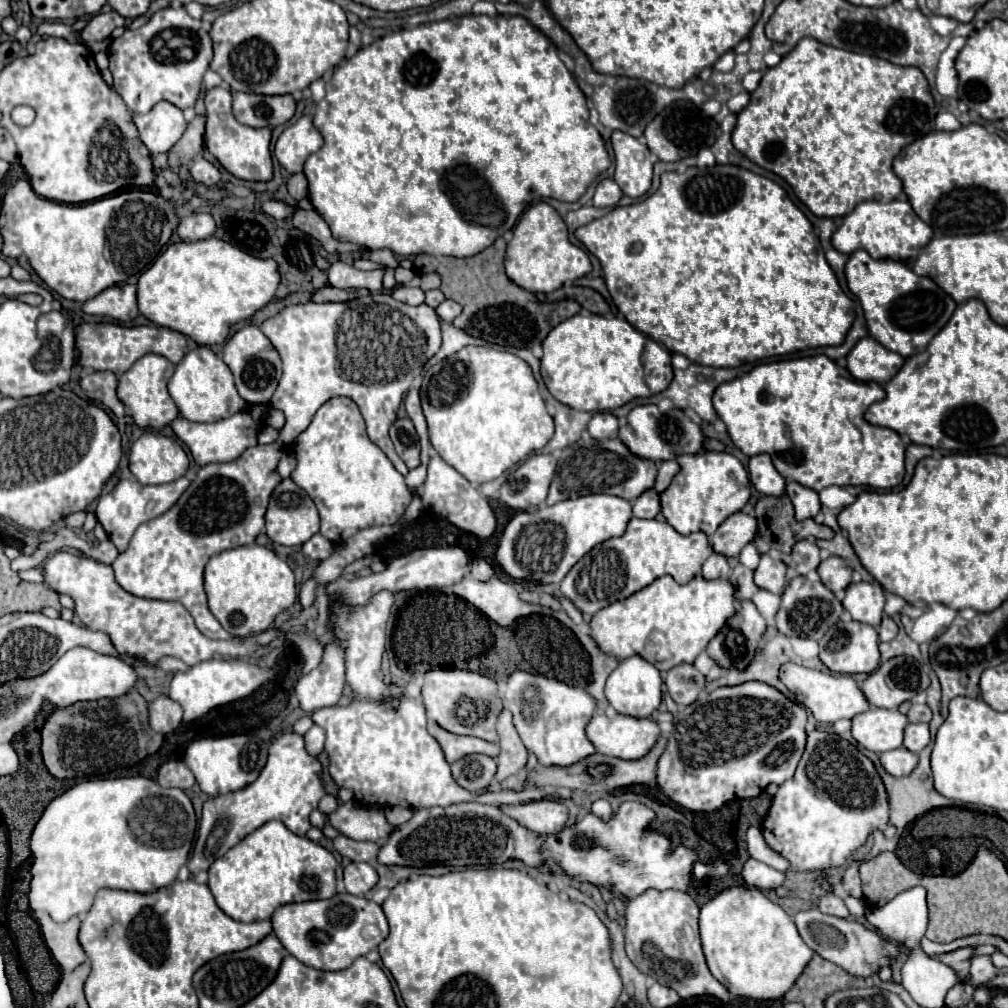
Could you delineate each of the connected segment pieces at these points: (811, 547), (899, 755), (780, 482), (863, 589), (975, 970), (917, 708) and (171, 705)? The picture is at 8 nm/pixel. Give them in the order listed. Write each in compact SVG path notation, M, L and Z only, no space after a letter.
M800 540L794 544L792 554L788 556L788 568L793 569L795 576L804 576L810 582L821 582L817 573L820 564L820 548L812 540Z
M896 748L890 752L882 752L880 764L892 776L908 776L916 768L918 758L916 758L916 754L912 754L906 748Z
M758 454L758 456L750 458L748 476L750 476L750 482L754 484L754 488L758 492L768 494L768 496L784 494L786 480L776 472L768 454Z
M858 582L846 588L842 606L858 622L878 626L884 614L884 590L880 584Z
M984 954L984 956L976 956L976 958L972 960L970 974L972 974L972 982L986 984L986 982L994 980L994 976L998 976L1000 970L994 966L992 958L990 958L988 954Z
M912 704L906 716L908 716L910 722L930 722L932 712L930 712L930 708L926 704Z
M168 696L150 702L150 728L162 734L176 730L182 722L182 708Z

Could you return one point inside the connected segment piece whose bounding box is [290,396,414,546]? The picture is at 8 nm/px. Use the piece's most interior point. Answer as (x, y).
(354, 486)

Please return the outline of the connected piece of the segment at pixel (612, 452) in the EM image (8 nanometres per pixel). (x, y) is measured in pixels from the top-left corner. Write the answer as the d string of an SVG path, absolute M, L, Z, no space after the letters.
M616 436L606 440L586 438L562 450L546 504L556 504L566 498L578 498L596 492L622 496L624 500L636 500L642 492L654 486L654 478L656 478L656 464L652 460L642 460L634 456Z

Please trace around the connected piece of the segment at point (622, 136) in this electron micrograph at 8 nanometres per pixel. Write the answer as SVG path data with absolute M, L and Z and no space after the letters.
M620 130L612 134L612 148L616 158L616 184L630 198L646 194L652 186L650 150L640 140Z

